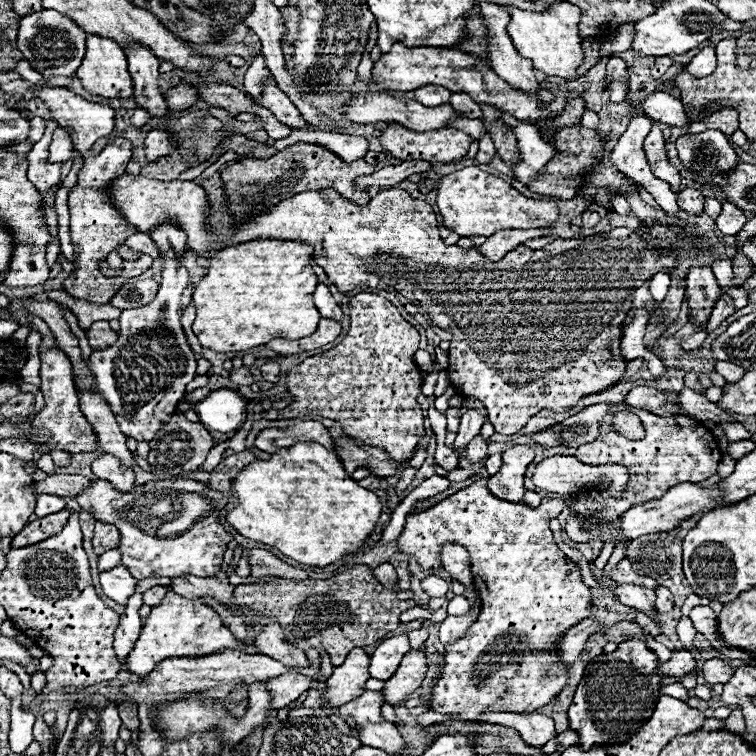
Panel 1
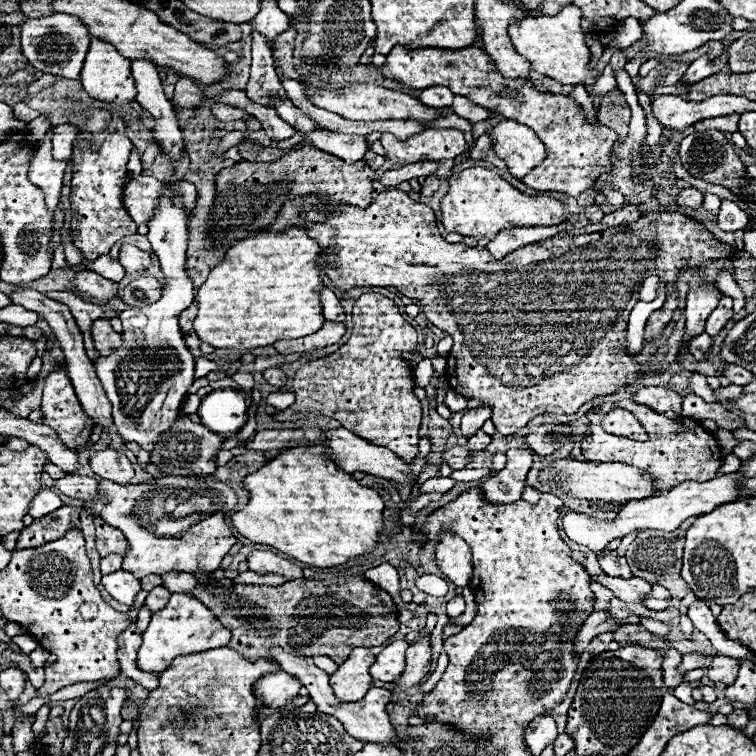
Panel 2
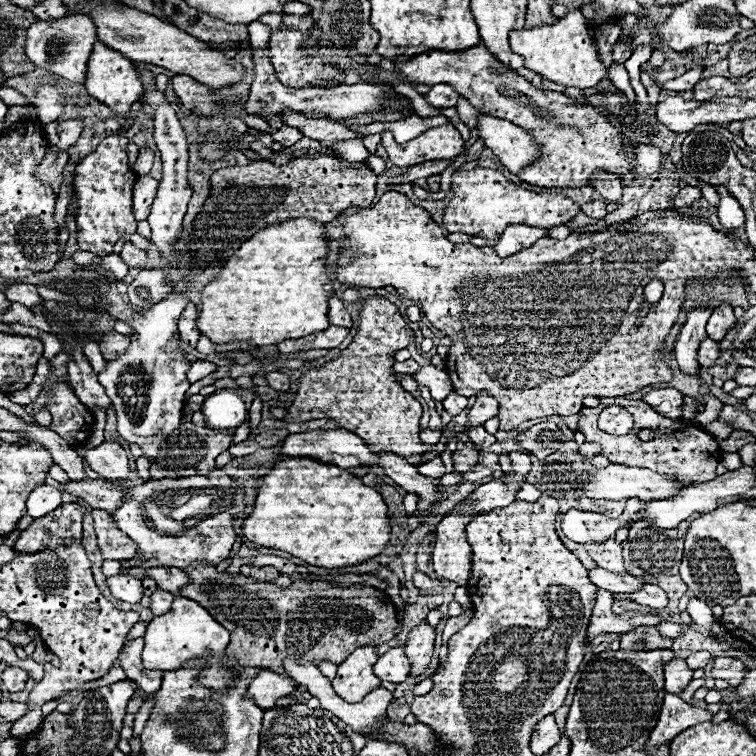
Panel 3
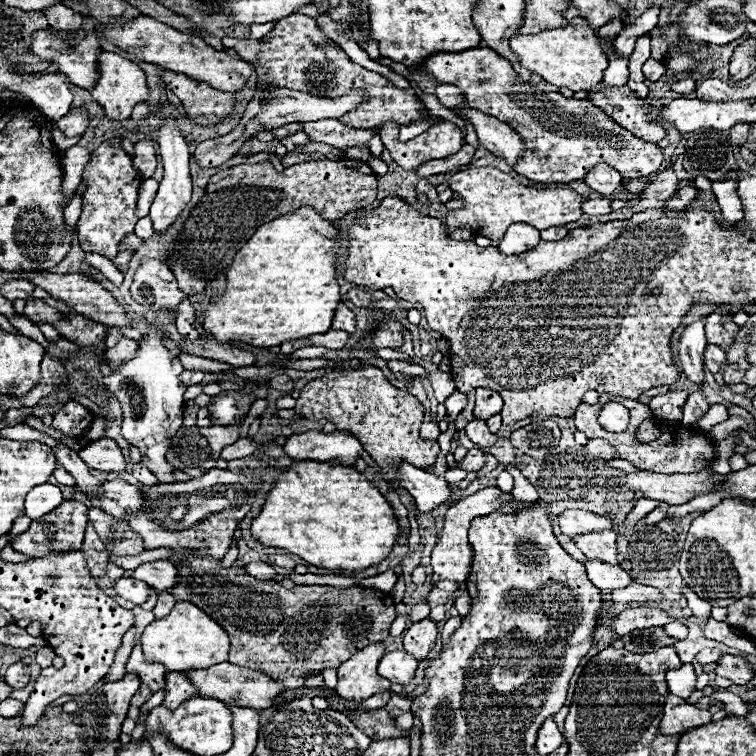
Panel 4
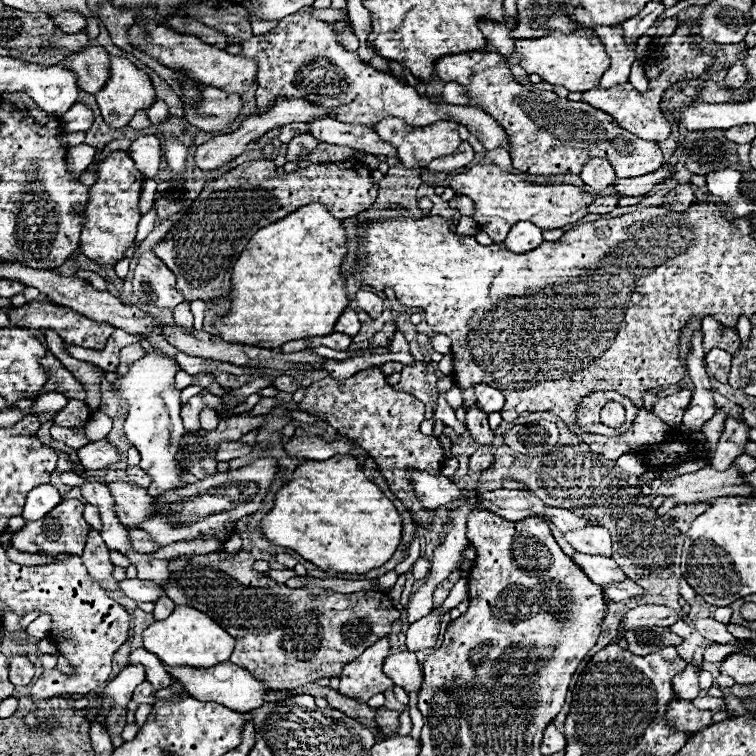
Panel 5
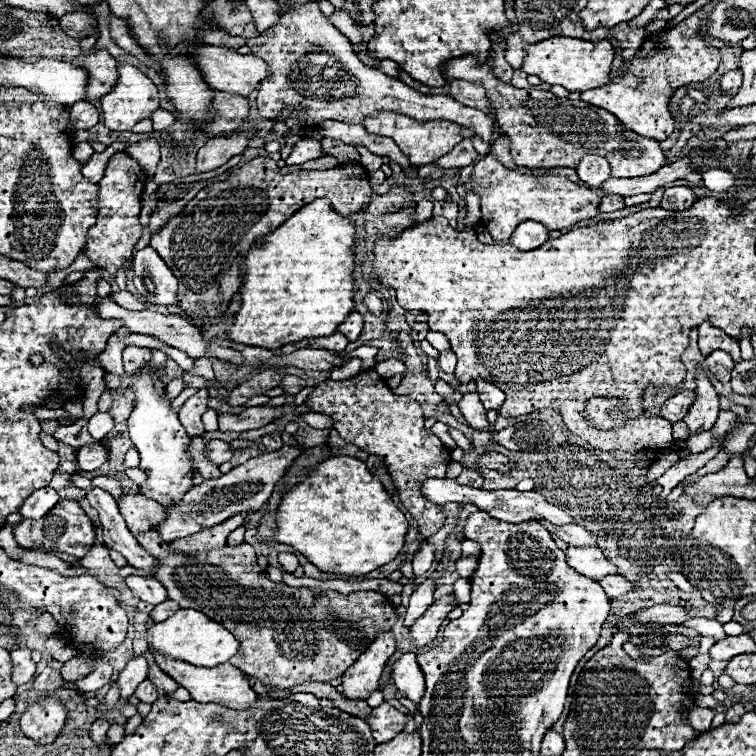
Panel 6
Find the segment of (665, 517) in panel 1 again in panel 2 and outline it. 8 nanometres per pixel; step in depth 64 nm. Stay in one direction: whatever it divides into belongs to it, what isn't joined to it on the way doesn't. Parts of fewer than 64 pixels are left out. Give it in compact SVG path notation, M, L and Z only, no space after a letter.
M736 472L724 474L720 478L714 478L710 482L682 482L674 486L672 490L664 492L664 496L650 496L644 500L630 500L618 514L618 518L612 522L612 530L616 530L616 538L622 538L630 532L642 532L642 530L664 530L672 532L676 530L686 518L700 516L712 512L716 506L728 504L736 500Z

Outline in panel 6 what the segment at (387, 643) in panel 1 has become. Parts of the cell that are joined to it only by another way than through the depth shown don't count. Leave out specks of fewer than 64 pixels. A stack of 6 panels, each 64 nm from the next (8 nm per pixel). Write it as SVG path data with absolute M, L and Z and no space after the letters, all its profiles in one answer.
M414 652L402 654L390 664L390 678L398 686L398 690L414 704L418 704L424 696L424 674L416 662Z

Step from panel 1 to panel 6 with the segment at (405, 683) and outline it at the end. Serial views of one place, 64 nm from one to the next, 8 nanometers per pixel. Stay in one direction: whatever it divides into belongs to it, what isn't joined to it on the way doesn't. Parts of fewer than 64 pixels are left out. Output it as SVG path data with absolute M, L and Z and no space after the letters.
M444 596L440 600L436 600L426 612L424 616L420 616L416 620L416 624L410 628L408 632L408 638L412 642L412 646L416 648L422 648L422 646L428 646L436 640L436 634L438 634L438 628L442 626L442 620L446 618L446 614L452 610L452 596Z

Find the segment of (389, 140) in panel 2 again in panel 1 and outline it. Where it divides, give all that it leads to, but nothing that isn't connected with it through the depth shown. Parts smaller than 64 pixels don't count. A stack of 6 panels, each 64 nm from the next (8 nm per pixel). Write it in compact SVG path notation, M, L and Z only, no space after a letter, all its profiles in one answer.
M390 124L382 134L380 134L380 144L384 146L384 150L400 160L428 160L432 164L438 162L456 162L462 156L468 154L472 136L464 134L462 130L456 128L444 128L444 130L430 130L430 132L412 132L406 130L400 124Z

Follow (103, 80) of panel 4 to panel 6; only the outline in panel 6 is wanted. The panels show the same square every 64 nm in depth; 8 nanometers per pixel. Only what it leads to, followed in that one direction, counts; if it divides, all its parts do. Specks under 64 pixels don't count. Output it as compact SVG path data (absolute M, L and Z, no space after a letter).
M118 62L118 80L114 84L114 88L104 94L100 98L100 106L104 112L104 124L110 130L132 130L132 126L142 120L142 118L150 118L152 112L160 106L160 98L158 98L158 88L154 86L154 82L144 76L136 66L126 64L126 62Z

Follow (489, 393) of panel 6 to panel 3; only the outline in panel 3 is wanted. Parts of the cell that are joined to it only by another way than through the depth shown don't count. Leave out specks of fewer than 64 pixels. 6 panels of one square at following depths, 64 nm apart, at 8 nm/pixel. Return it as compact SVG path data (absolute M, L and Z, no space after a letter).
M478 394L476 404L474 404L474 406L470 408L470 412L468 412L466 426L468 426L468 428L470 428L470 426L480 426L480 424L484 424L488 418L496 416L496 412L498 412L498 402L496 402L492 396L488 396L488 394Z

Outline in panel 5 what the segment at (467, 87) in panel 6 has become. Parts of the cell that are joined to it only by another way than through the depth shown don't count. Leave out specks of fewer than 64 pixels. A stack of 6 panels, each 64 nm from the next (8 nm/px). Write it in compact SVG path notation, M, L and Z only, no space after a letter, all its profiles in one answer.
M456 82L444 84L440 98L444 98L444 102L448 102L448 104L470 104L464 86L460 86L460 84L456 84Z

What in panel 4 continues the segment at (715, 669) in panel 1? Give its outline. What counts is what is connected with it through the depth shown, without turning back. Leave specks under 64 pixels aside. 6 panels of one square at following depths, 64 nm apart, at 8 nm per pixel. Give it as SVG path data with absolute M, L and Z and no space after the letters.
M722 656L720 662L716 662L716 676L722 676L722 678L728 678L732 680L732 684L738 684L738 686L744 686L748 684L752 678L754 678L754 670L750 668L750 664L740 658L740 656Z

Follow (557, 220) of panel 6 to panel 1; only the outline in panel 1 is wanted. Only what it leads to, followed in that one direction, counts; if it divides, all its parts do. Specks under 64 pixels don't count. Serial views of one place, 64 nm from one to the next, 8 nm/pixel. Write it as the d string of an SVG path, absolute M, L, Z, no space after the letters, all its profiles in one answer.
M468 166L440 178L436 206L440 210L444 226L460 236L492 236L496 230L548 228L558 218L556 202L548 198L526 198L508 182L480 170L478 166Z

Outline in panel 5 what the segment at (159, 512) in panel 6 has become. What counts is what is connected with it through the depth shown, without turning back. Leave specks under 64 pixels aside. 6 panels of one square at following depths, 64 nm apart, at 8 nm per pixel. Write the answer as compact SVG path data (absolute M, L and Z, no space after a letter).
M108 482L108 488L114 496L116 518L126 528L136 528L144 518L156 512L154 498L146 494L146 488L132 486L128 482Z

